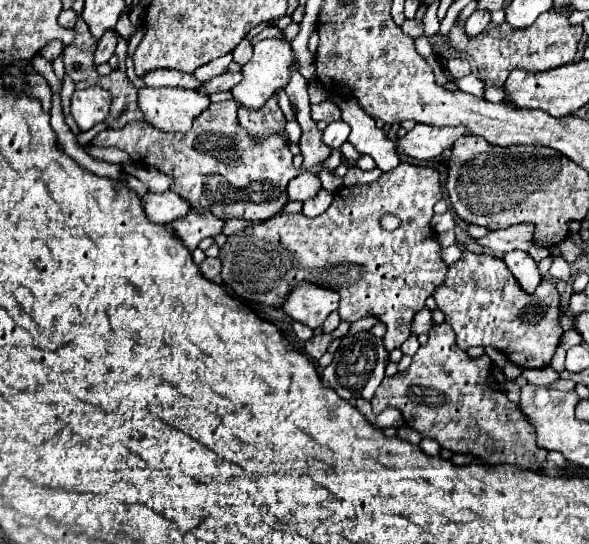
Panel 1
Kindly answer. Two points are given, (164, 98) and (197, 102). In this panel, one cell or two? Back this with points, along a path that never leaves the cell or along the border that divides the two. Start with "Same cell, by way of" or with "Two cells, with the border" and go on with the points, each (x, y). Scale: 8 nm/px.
Same cell, by way of (180, 106)

